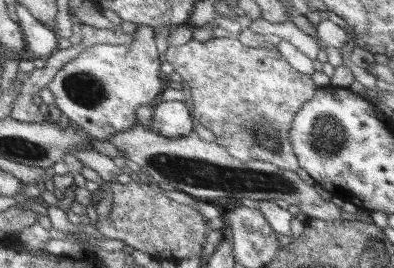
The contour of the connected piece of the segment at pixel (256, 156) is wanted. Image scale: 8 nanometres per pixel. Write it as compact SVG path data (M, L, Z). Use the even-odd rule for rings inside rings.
M211 38L207 42L187 42L183 46L169 44L165 50L165 62L173 66L173 72L177 72L183 80L183 84L191 90L191 116L193 124L205 126L213 136L213 144L223 148L225 154L229 154L233 160L249 162L269 162L277 168L297 172L299 164L293 154L291 142L289 142L289 128L293 124L293 116L297 110L313 98L317 86L311 82L307 74L299 74L293 70L287 60L277 50L263 48L247 48L237 42L237 38Z

